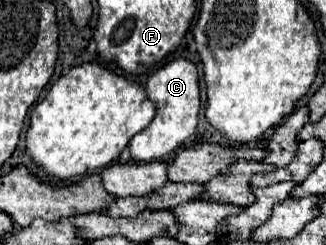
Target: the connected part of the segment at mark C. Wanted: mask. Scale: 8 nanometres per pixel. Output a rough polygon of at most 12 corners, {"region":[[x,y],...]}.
{"region":[[178,57],[150,75],[152,123],[130,141],[136,161],[162,159],[198,127],[200,85]]}

